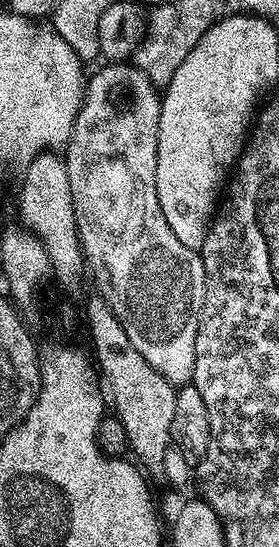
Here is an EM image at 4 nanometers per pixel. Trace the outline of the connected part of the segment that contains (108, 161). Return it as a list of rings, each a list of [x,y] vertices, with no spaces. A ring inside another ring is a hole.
[[[107,62],[102,65],[100,72],[90,73],[83,89],[83,105],[77,114],[77,122],[71,131],[71,141],[65,146],[65,159],[67,161],[67,173],[69,174],[69,190],[73,194],[73,210],[75,221],[79,231],[79,245],[83,248],[84,257],[89,261],[97,275],[107,275],[107,289],[105,295],[113,314],[125,326],[125,334],[129,334],[129,342],[157,370],[169,383],[182,386],[192,383],[195,378],[195,351],[197,350],[197,330],[199,329],[199,315],[203,309],[205,298],[205,286],[207,275],[203,269],[202,255],[196,249],[177,242],[177,234],[169,230],[169,222],[165,222],[165,214],[161,214],[161,202],[157,202],[157,134],[159,133],[159,105],[161,92],[157,85],[145,75],[142,70],[131,62]]]

